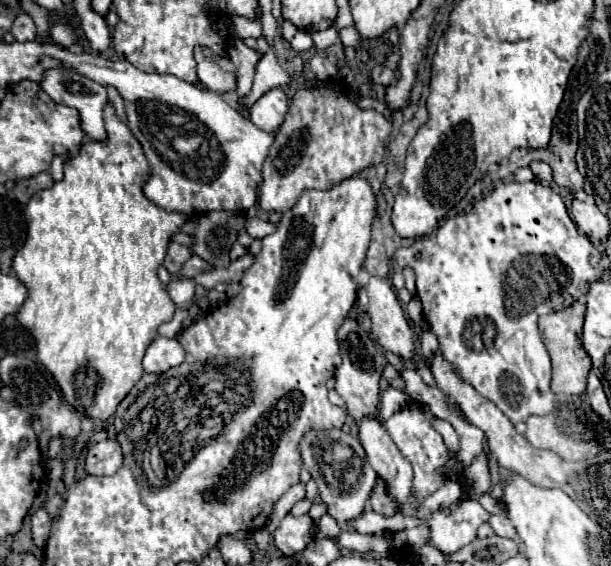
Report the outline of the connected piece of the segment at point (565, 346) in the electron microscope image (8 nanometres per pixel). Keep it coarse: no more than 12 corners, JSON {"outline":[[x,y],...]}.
{"outline":[[586,305],[539,318],[552,391],[582,395],[592,369],[582,347]]}

